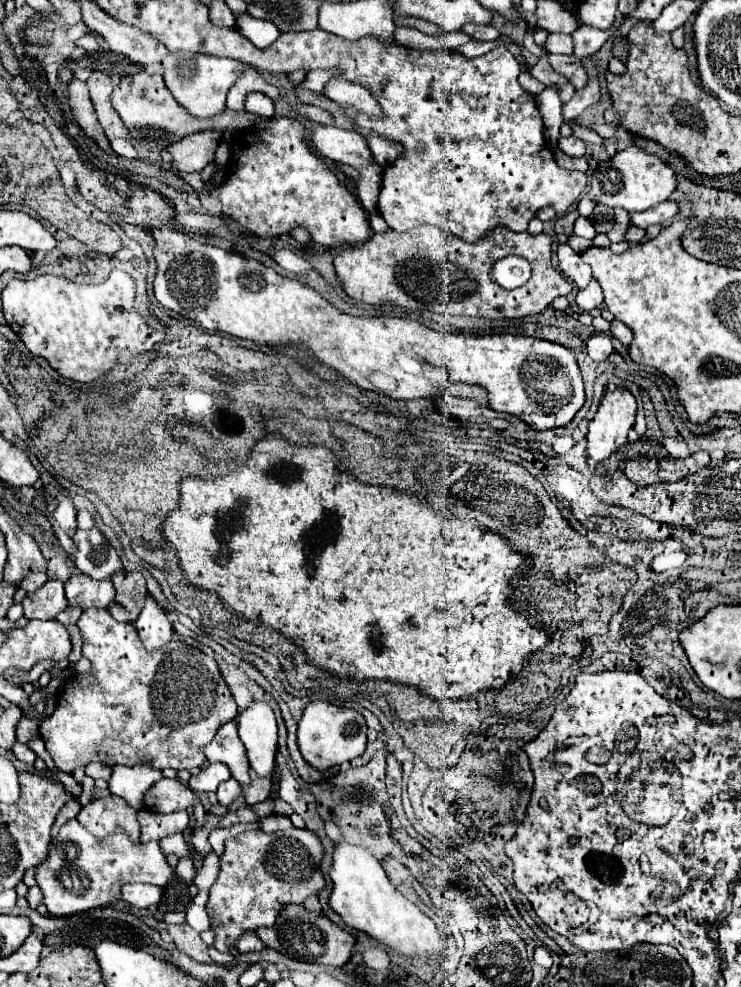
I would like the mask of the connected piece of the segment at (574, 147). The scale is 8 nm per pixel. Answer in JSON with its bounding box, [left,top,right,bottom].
[558,136,586,156]

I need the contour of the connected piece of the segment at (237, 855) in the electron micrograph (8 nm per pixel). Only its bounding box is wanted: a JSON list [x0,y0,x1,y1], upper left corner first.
[206,828,324,952]

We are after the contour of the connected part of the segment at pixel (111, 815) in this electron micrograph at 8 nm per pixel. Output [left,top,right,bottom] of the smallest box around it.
[76,794,140,840]

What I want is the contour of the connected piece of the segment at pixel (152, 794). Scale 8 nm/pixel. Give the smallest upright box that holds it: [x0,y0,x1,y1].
[146,778,198,814]

